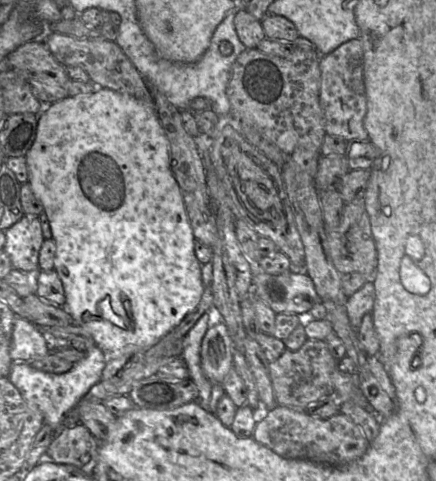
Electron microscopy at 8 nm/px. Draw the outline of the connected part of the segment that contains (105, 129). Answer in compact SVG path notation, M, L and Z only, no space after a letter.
M102 86L89 93L68 94L53 101L40 114L35 142L26 154L29 183L35 197L42 203L55 241L54 270L64 289L65 305L73 322L91 333L95 344L108 356L148 349L171 332L198 305L205 287L202 264L194 251L195 237L178 183L171 170L170 146L157 117L153 100L137 99Z

